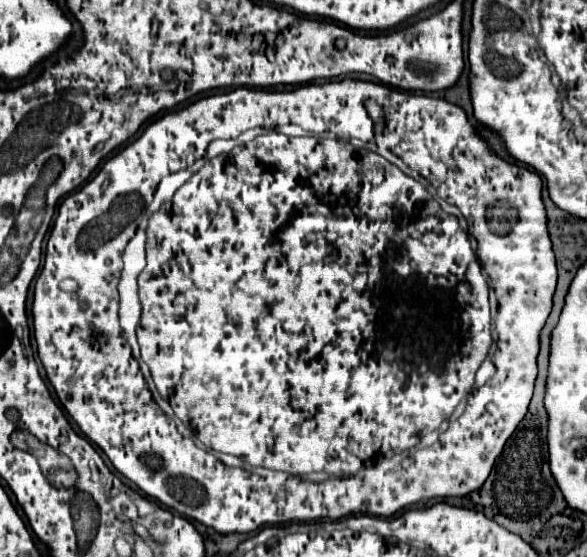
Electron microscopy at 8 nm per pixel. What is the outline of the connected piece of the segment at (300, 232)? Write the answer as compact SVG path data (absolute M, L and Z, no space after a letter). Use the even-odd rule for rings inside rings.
M343 78L343 80L323 80L323 82L311 82L311 84L303 84L303 86L299 86L299 88L295 88L295 90L289 90L289 92L271 92L271 90L259 90L259 88L257 88L257 90L255 90L255 88L235 88L235 90L231 90L231 92L225 92L225 93L223 93L223 94L213 94L213 96L207 96L207 98L199 98L199 100L197 100L197 102L191 102L191 104L189 104L189 106L185 106L185 108L181 108L181 110L175 110L175 112L167 112L167 114L163 114L163 116L159 116L159 118L155 118L155 120L151 120L151 122L149 122L149 126L147 126L147 128L145 128L145 132L143 132L143 134L141 134L141 136L139 136L139 138L137 138L137 140L135 140L135 142L131 142L131 144L129 144L129 146L125 146L125 148L123 148L123 150L121 150L121 152L119 152L119 154L115 154L115 156L113 156L113 158L109 158L109 160L107 160L107 162L105 162L105 166L103 166L103 168L101 168L101 172L99 172L99 174L97 174L97 176L95 176L95 178L91 178L91 180L89 180L89 182L87 182L87 184L85 184L85 186L83 186L83 188L79 188L79 190L77 190L77 192L73 192L73 194L69 194L69 196L67 196L67 198L65 198L65 200L63 200L63 204L61 204L61 206L59 206L59 214L57 214L57 220L55 220L55 224L53 224L53 228L51 228L51 234L49 234L49 240L47 240L47 252L45 252L45 262L43 262L43 268L41 268L41 272L39 272L39 276L37 276L37 280L35 280L35 296L33 296L33 306L31 306L31 312L33 312L33 328L35 328L35 340L37 340L37 346L39 346L39 358L41 358L41 364L43 364L43 368L45 368L45 372L47 372L47 378L49 378L49 382L51 382L51 384L53 384L53 388L55 388L55 392L57 392L57 398L59 398L59 402L60 402L60 403L61 403L61 405L62 405L62 407L63 407L63 408L64 408L64 410L65 410L65 412L66 412L66 413L67 413L67 414L68 414L68 416L70 416L70 417L71 417L71 418L73 418L73 420L75 420L75 422L77 422L77 426L81 426L81 430L83 430L83 432L85 432L85 436L87 436L87 438L91 438L91 442L95 442L95 444L99 444L99 448L101 448L101 450L103 450L103 452L105 452L105 454L107 454L107 458L109 458L109 460L111 460L111 464L113 464L113 466L115 466L115 470L117 470L117 472L121 472L121 474L123 474L123 476L125 476L125 478L127 478L127 480L131 480L131 482L133 482L133 484L137 484L137 486L139 486L139 488L141 488L141 490L143 490L143 492L145 492L145 494L147 494L147 496L149 496L149 498L153 498L153 500L157 500L157 502L161 502L161 504L165 504L165 506L169 506L169 508L173 508L173 510L175 510L175 512L179 512L179 514L181 514L181 516L185 516L185 518L191 518L191 520L197 520L197 522L201 522L201 524L203 524L203 526L207 526L207 528L213 528L213 530L217 530L217 532L223 532L223 534L227 534L227 532L253 532L253 530L257 530L257 528L259 528L259 526L261 526L261 524L283 524L283 522L293 522L293 520L297 520L297 522L303 522L303 520L319 520L319 518L333 518L333 520L339 520L339 518L343 518L343 516L349 516L349 514L371 514L371 516L381 516L381 518L389 518L389 516L393 516L393 514L395 514L395 512L399 512L399 510L403 510L403 508L405 508L405 506L411 506L411 504L417 504L417 502L421 502L421 500L429 500L429 498L447 498L447 497L462 497L462 496L467 496L467 494L469 494L469 492L473 492L473 490L477 490L477 488L481 488L481 486L483 486L483 482L485 482L485 480L487 480L487 476L489 476L489 472L491 472L491 468L493 468L493 464L495 464L495 460L497 460L497 456L499 456L499 454L501 454L501 450L503 450L503 446L505 446L505 442L507 442L507 436L511 436L511 434L513 434L513 432L515 432L515 428L517 428L517 424L519 424L519 422L521 422L521 420L523 420L523 418L525 418L525 412L527 412L527 406L529 406L529 400L531 400L531 394L533 394L533 382L535 382L535 376L537 376L537 362L535 362L535 358L537 358L537 354L539 354L539 330L541 330L541 328L543 328L543 324L545 324L545 320L547 320L547 316L549 316L549 312L551 312L551 298L553 298L553 292L555 292L555 284L557 284L557 268L555 268L555 256L553 256L553 246L551 246L551 240L549 240L549 232L547 232L547 220L545 220L545 206L543 206L543 200L541 200L541 178L539 178L539 176L537 176L537 174L535 174L535 172L531 172L531 170L527 170L527 168L521 168L521 166L517 166L517 164L513 164L513 162L507 162L507 160L503 160L503 158L499 158L499 156L497 156L497 154L495 154L495 152L493 152L493 150L491 150L491 146L489 146L489 144L487 144L487 140L485 140L485 138L481 138L481 136L479 136L479 132L477 132L477 128L475 128L475 126L471 126L471 122L469 122L469 120L467 120L467 116L465 116L465 110L463 110L463 108L461 108L461 106L457 106L457 104L451 104L451 102L447 102L447 100L439 100L439 98L429 98L429 96L417 96L417 94L405 94L405 92L397 92L397 90L391 90L391 88L389 88L389 86L385 86L385 84L377 84L377 82L369 82L369 80L357 80L357 78ZM369 96L379 96L379 106L381 106L381 108L383 108L383 112L385 112L385 128L383 128L383 132L381 132L381 134L379 134L379 142L377 142L377 132L375 132L375 130L373 130L373 120L371 120L371 116L369 116L369 114L367 114L367 110L365 110L365 104L363 104L363 102L365 102L365 100L367 100L367 98L369 98ZM239 134L240 134L240 136L242 136L242 140L240 140L240 142L242 142L242 143L245 143L245 144L241 144L241 143L240 143L240 142L238 142L238 141L236 141L236 140L234 140L234 139L233 139L233 140L220 140L220 139L218 139L218 140L217 140L217 139L216 139L216 140L215 140L215 138L237 138L237 136L239 136ZM417 172L419 172L419 174L421 174L421 176L425 176L425 178L427 178L427 180L429 180L429 182L431 182L431 186L435 186L435 188L437 188L437 192L439 192L439 198L443 198L443 200L447 200L447 202L451 202L451 204L455 204L455 206L457 206L457 208L459 208L459 210L461 210L461 214L463 214L463 216L467 216L467 222L469 222L469 232L471 232L471 234L473 234L473 236L475 236L475 240L477 240L477 256L479 256L479 260L481 260L481 264L479 264L479 260L477 260L477 256L475 256L475 252L473 252L473 248L471 248L471 238L469 238L469 234L467 234L467 232L465 232L465 230L463 230L463 228L461 228L461 226L459 226L459 220L457 220L457 218L455 218L455 216L451 216L451 214L447 214L447 212L441 212L441 210L439 210L439 212L435 212L435 214L433 214L433 212L431 212L431 208L429 208L429 200L433 200L433 196L429 196L429 194L425 194L425 192L427 192L427 190L425 190L425 186L423 186L423 184L421 184L421 182L420 182L420 180L419 180L419 179L420 179L420 178L423 178L423 177L421 177L421 176L420 176L420 175L419 175L419 174L418 174L418 173L417 173ZM491 196L505 196L505 200L509 200L509 202L511 202L511 206L515 206L515 210L513 210L513 212L515 212L515 216L511 216L511 218L513 218L513 220L515 220L515 222L513 222L513 224L515 224L515 226L511 226L511 228L509 228L509 232L507 232L507 234L493 234L493 232L491 232L491 226L489 226L489 214L487 214L487 206L491 206L491 204L493 204L493 202L491 202ZM147 206L149 206L149 210L151 210L151 212L153 212L153 214L151 214L151 216L149 216L149 220L147 220L147 244L145 244L145 232L143 232L143 228L141 228L141 227L139 227L139 228L138 228L138 230L137 230L137 226L139 226L139 222L141 222L141 220L143 220L143 214L145 214L145 210L147 210ZM481 268L483 268L483 272L485 272L485 274L487 274L487 276L489 276L489 282L491 282L491 288L493 288L493 290L495 290L495 294L497 294L497 297L496 297L496 295L495 295L495 294L490 294L490 295L489 295L489 284L487 284L487 278L485 278L485 276L483 276L483 272L481 272ZM95 332L101 332L101 334L103 334L103 336L105 336L105 340L107 340L107 342L105 342L105 344L99 344L99 342L97 342L97 340L95 340L95 338L93 338L93 336L95 336ZM87 340L93 340L93 344L95 344L95 346L91 346L91 348L89 348L89 346L87 346ZM131 349L132 349L132 354L133 354L133 356L134 356L134 357L135 357L135 358L137 358L137 360L138 360L138 361L140 361L140 359L141 359L141 358L143 358L143 362L145 362L145 364L147 364L147 366L149 366L149 370L151 370L151 376L152 376L152 379L153 379L153 382L154 382L154 384L155 384L155 387L156 387L156 389L155 389L155 390L156 390L156 391L155 391L155 392L154 392L154 391L153 391L153 392L152 392L152 397L153 397L153 398L151 398L151 392L149 392L149 390L147 390L147 384L145 384L145 379L144 379L144 376L143 376L143 374L142 374L142 371L141 371L141 368L139 368L139 364L137 364L137 360L135 360L135 358L133 358L133 356L131 356ZM479 356L487 356L487 358L486 358L486 359L485 359L485 360L484 360L484 361L483 361L483 362L482 362L482 364L481 364L481 365L480 365L480 367L479 367ZM172 415L173 415L173 416L174 416L174 417L177 417L177 419L178 419L178 422L177 422L177 423L175 423L175 424L173 424L173 422L171 422L171 420L172 420L172 418L173 418L173 416L172 416Z

